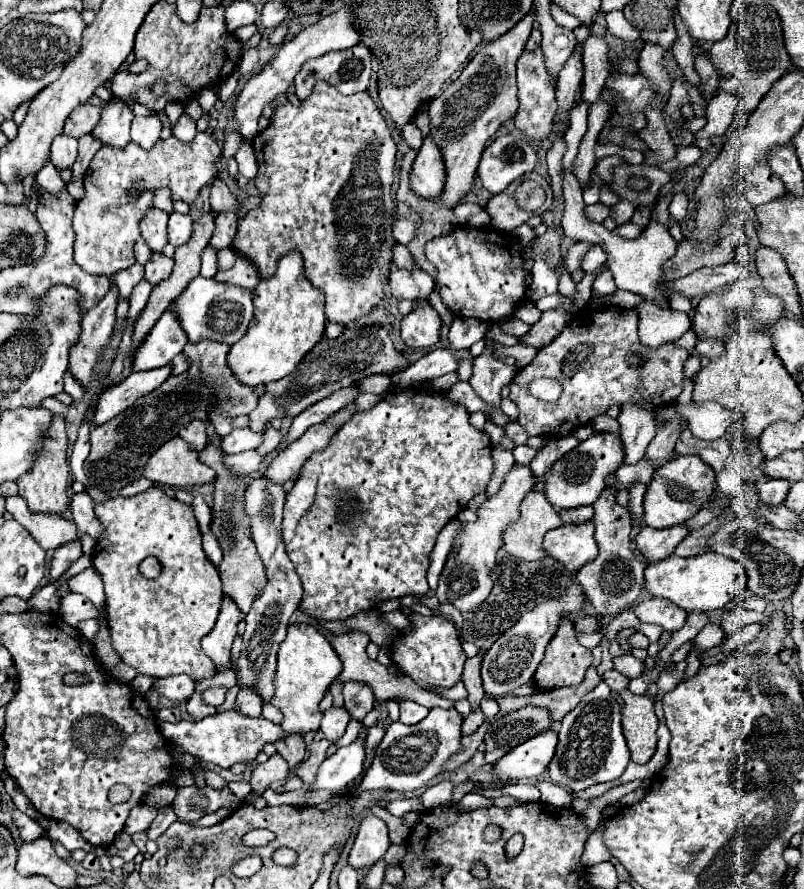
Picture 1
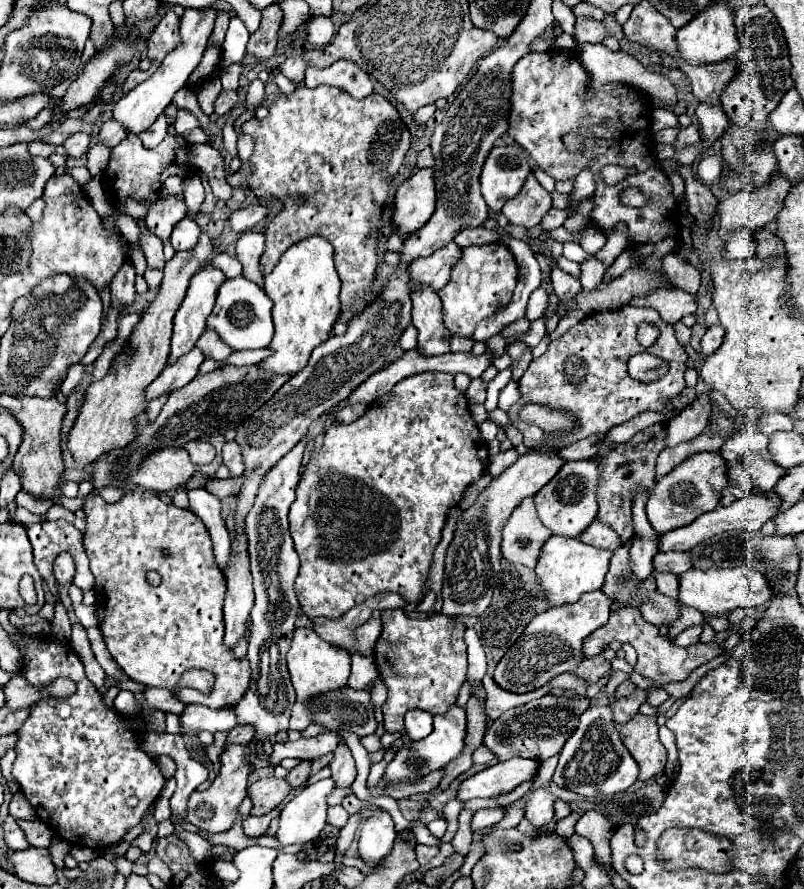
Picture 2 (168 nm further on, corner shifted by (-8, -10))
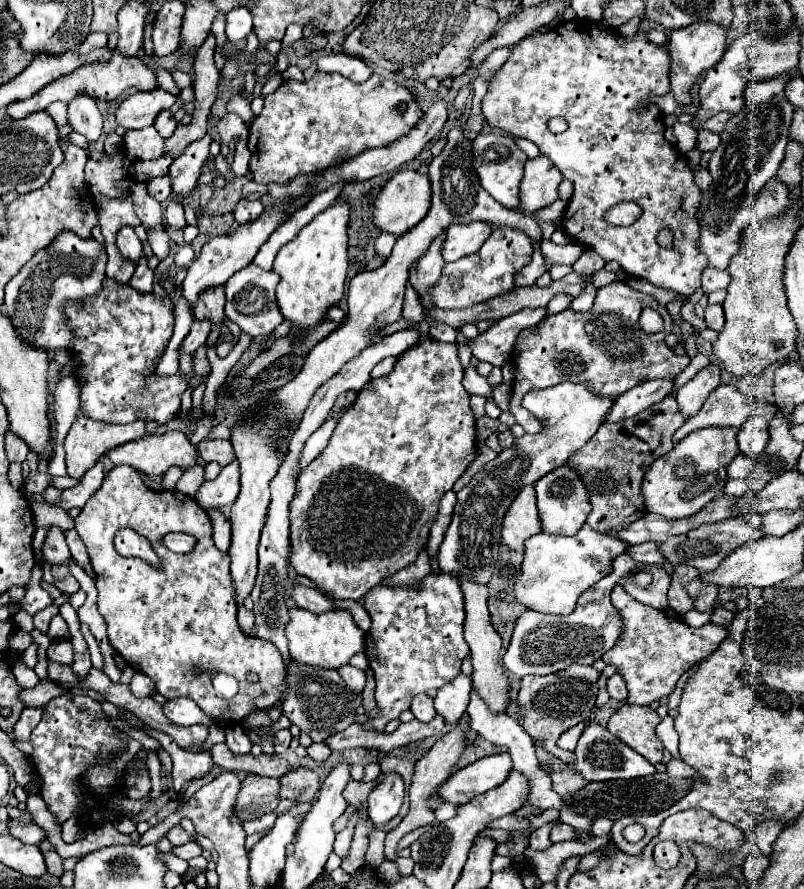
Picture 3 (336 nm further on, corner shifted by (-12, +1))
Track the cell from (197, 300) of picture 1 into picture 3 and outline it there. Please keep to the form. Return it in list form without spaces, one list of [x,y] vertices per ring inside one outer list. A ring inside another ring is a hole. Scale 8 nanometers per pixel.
[[[256,264],[246,266],[244,270],[236,272],[226,284],[226,316],[240,326],[246,334],[250,334],[254,340],[262,340],[268,332],[272,332],[278,324],[284,322],[284,316],[280,314],[278,302],[276,302],[276,284],[280,282],[280,276],[274,270],[262,270]]]

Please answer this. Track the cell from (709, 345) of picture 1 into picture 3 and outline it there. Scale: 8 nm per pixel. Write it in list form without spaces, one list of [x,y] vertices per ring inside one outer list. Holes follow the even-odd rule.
[[[708,304],[706,306],[706,314],[704,314],[704,322],[708,324],[708,328],[720,332],[724,326],[724,312],[720,304]]]

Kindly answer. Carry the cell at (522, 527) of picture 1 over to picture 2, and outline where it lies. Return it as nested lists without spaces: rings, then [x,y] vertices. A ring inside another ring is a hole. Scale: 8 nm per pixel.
[[[524,499],[502,529],[502,555],[512,563],[534,569],[542,545],[552,535],[554,533],[538,519],[534,499]]]

